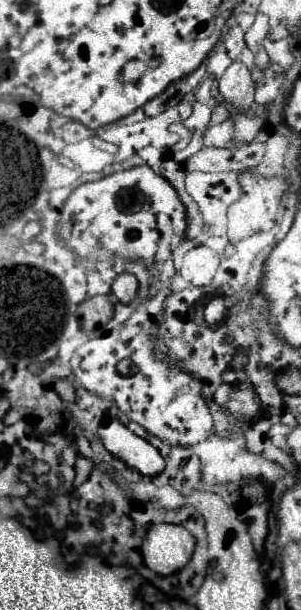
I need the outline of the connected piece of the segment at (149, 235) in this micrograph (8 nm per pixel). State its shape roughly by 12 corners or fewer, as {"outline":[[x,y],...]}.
{"outline":[[146,164],[80,184],[64,202],[62,240],[80,258],[158,246],[158,212],[174,246],[186,212]]}

